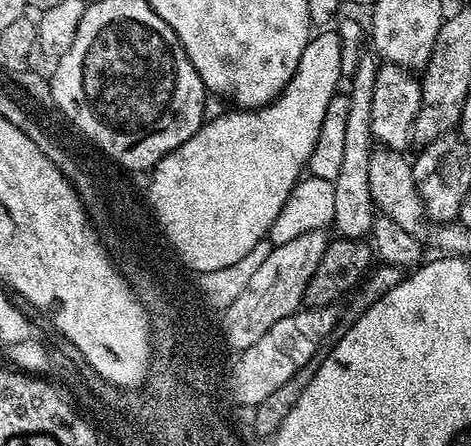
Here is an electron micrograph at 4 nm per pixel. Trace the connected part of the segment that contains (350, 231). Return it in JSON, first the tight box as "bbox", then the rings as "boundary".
{"bbox":[333,54,379,240],"boundary":[[[373,54],[366,55],[354,67],[354,76],[350,79],[348,98],[348,130],[344,136],[344,161],[340,164],[340,173],[334,178],[336,189],[336,213],[333,230],[343,239],[365,240],[374,230],[376,208],[368,185],[368,161],[376,140],[372,133],[372,91],[376,89],[376,73],[379,64]]]}

